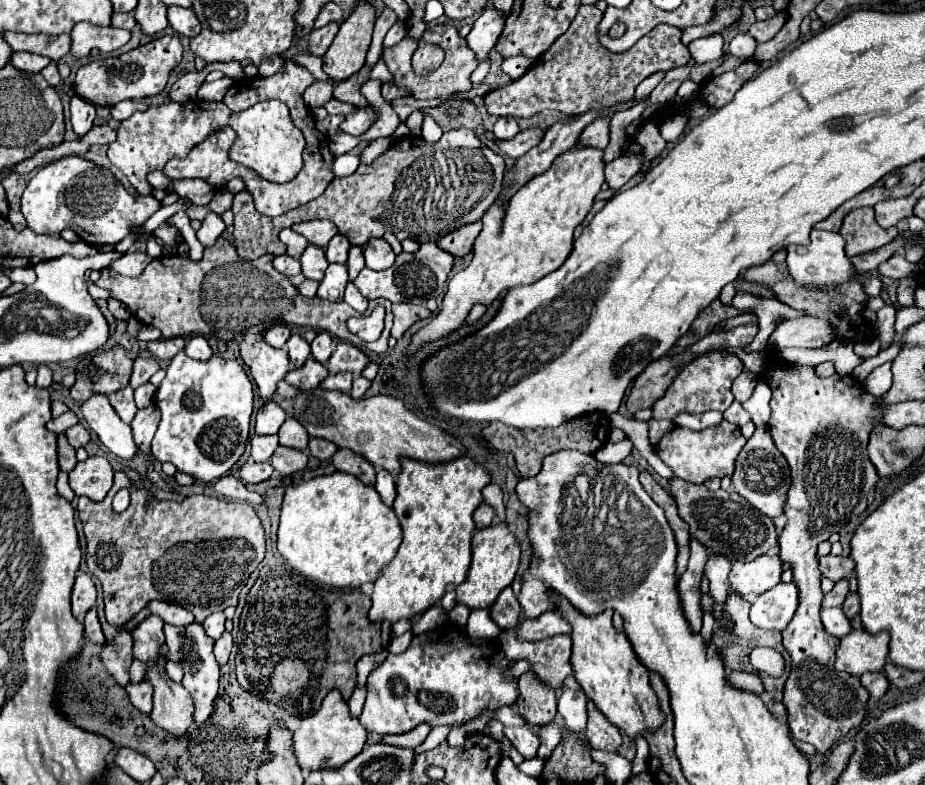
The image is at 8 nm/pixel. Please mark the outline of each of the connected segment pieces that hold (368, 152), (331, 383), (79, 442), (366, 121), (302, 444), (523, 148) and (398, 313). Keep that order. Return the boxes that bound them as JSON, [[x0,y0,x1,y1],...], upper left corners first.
[[361,137,393,163],[321,373,353,393],[65,423,89,449],[339,105,377,135],[279,417,309,451],[497,127,545,159],[391,303,431,339]]

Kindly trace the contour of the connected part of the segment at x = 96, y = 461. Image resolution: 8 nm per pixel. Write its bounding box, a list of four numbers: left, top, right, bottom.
[69,457,113,501]

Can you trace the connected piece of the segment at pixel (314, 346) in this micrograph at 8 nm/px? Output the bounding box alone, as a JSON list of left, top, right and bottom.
[311,331,333,363]

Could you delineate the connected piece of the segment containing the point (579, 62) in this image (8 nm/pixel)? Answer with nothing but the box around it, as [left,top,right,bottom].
[483,5,691,117]

